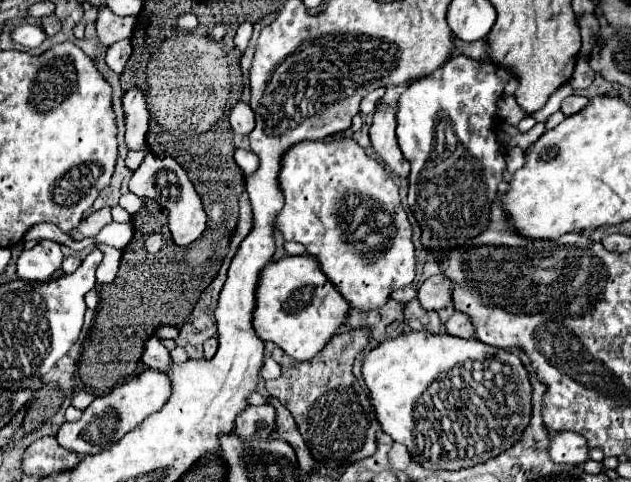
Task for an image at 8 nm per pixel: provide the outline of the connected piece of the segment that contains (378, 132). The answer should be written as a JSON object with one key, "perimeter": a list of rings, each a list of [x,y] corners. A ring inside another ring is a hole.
{"perimeter":[[[383,99],[377,101],[377,109],[373,115],[373,125],[371,125],[371,145],[375,149],[377,159],[387,165],[393,175],[397,177],[409,177],[409,161],[403,157],[397,137],[395,137],[395,109],[385,105]]]}

